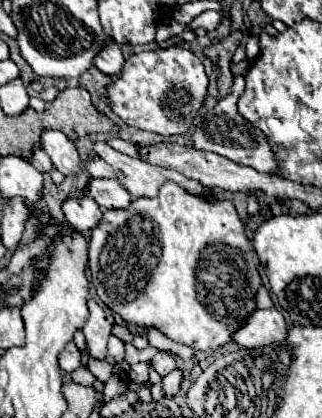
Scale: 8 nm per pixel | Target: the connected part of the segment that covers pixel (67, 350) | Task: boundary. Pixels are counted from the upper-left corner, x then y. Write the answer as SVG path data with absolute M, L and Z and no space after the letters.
M72 341L58 355L58 363L60 363L60 369L66 371L66 373L72 373L74 369L80 367L80 351L78 351L78 347Z

